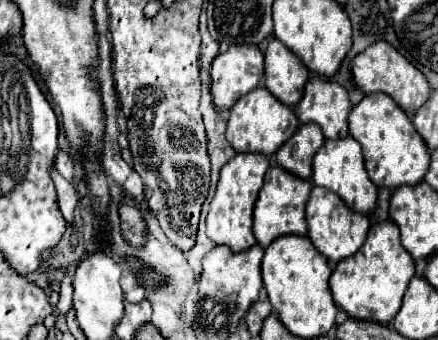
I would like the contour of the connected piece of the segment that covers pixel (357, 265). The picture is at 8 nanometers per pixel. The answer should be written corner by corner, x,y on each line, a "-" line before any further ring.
387,220
371,224
363,248
359,248
353,256
343,258
335,266
329,278
329,286
335,304
343,308
351,318
387,324
399,312
403,294
413,274
415,274
415,264
411,254
407,254
407,250
403,250
401,246
399,226

